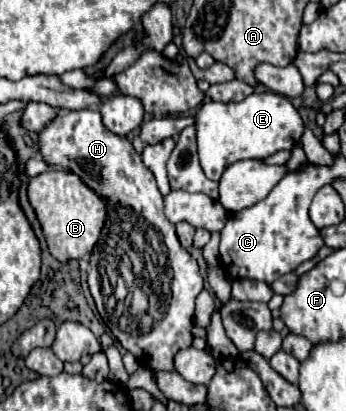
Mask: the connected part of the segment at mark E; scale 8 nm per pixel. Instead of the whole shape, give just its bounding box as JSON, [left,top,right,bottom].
[194,92,304,180]

